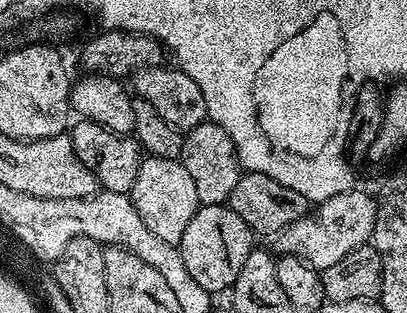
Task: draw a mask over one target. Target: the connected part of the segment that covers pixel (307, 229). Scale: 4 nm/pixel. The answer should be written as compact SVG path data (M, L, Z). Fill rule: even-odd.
M360 187L321 201L315 207L309 208L308 214L302 219L294 219L290 227L275 234L275 252L302 259L321 271L334 267L338 259L346 259L350 251L371 242L376 222L376 202L377 198L373 194L371 197L370 194L363 193Z

